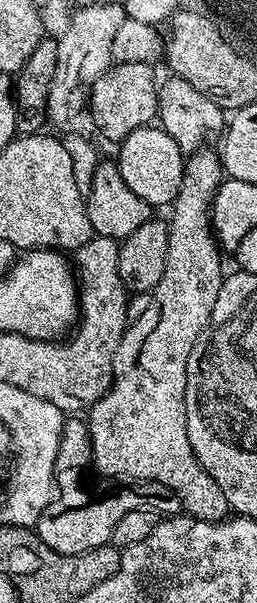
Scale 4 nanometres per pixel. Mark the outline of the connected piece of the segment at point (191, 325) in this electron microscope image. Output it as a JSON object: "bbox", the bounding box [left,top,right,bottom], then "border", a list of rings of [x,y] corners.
{"bbox":[88,149,231,522],"border":[[[217,149],[193,150],[185,159],[185,164],[180,192],[172,203],[174,215],[168,218],[168,256],[164,256],[164,276],[160,276],[160,284],[156,284],[149,295],[150,303],[139,312],[138,319],[127,325],[116,348],[114,380],[110,383],[110,391],[88,411],[90,457],[93,469],[98,469],[97,473],[103,479],[159,482],[180,496],[183,511],[189,517],[220,522],[231,513],[231,508],[224,492],[220,492],[220,484],[204,472],[192,452],[192,444],[188,440],[186,389],[188,356],[192,356],[192,348],[196,348],[200,336],[206,331],[224,277],[223,255],[214,236],[214,227],[210,224],[210,205],[224,180],[224,171]]]}

